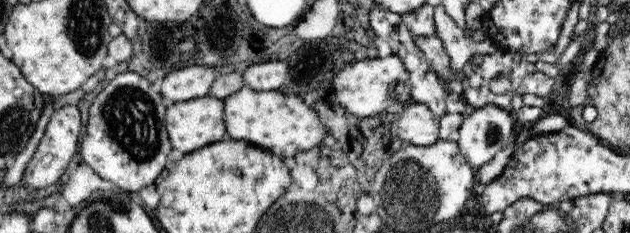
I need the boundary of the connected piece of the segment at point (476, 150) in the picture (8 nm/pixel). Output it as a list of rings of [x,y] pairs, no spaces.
[[[484,105],[480,108],[472,109],[463,117],[462,125],[459,129],[460,153],[466,161],[474,168],[478,168],[490,163],[502,149],[507,148],[515,142],[518,124],[511,115],[511,111],[503,109],[499,105]]]

